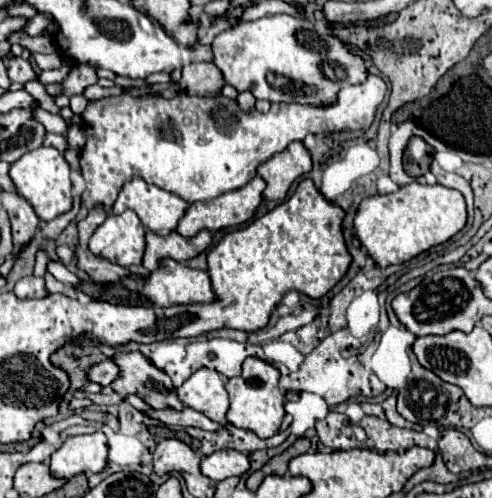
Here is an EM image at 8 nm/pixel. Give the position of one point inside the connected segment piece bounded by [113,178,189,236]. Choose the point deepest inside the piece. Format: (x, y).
(159, 210)

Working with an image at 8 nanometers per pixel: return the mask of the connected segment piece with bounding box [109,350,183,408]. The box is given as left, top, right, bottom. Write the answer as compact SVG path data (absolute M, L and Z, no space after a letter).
M117 350L111 360L119 366L119 376L109 384L115 392L119 392L119 394L137 394L151 408L183 408L183 404L181 404L181 400L175 392L175 386L171 384L171 378L163 370L159 370L151 360L147 360L141 352Z

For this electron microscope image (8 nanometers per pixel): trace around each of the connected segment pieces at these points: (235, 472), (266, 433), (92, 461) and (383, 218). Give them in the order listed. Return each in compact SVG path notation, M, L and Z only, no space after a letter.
M217 450L211 456L203 456L201 472L219 482L229 476L243 476L249 470L249 458L237 450Z
M247 358L243 362L243 372L237 378L229 378L227 392L231 400L231 408L226 414L227 420L237 428L247 428L255 432L259 438L271 438L279 432L279 426L285 416L285 396L277 388L279 370L265 360Z
M103 432L71 436L51 454L51 474L73 478L81 472L101 472L107 466L107 436Z
M411 182L393 194L375 194L365 198L357 208L353 230L373 262L379 268L387 268L447 242L465 226L465 222L465 200L459 190L451 190L441 184L429 186Z

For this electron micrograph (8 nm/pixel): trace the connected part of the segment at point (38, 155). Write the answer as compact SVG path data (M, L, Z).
M41 146L41 148L35 148L35 150L23 154L15 164L11 164L11 170L9 170L9 176L11 176L17 192L33 206L35 214L45 222L53 220L55 216L59 216L71 208L69 174L71 174L71 168L65 162L63 154L59 150L47 148L47 146Z

